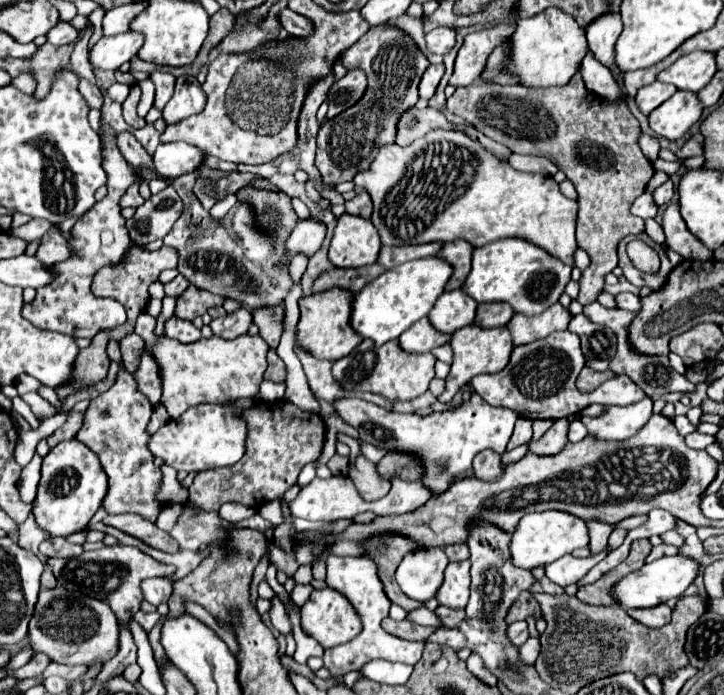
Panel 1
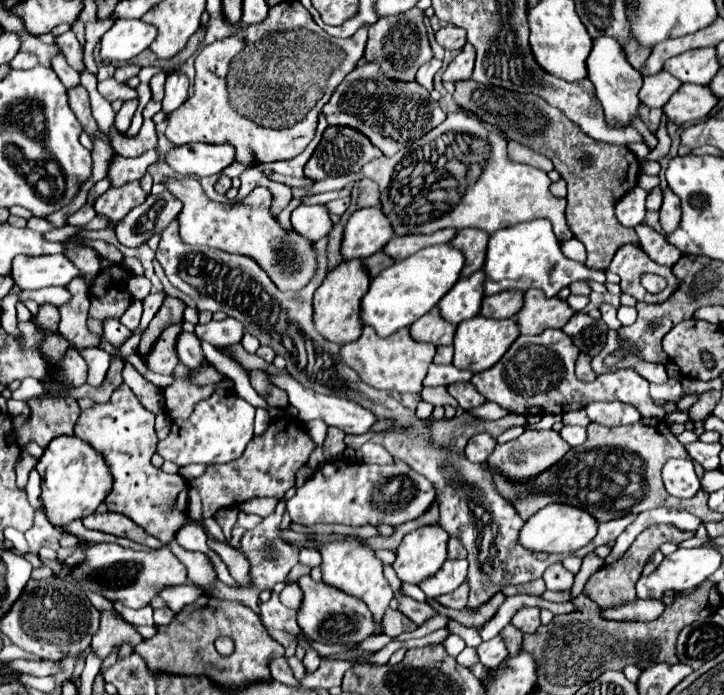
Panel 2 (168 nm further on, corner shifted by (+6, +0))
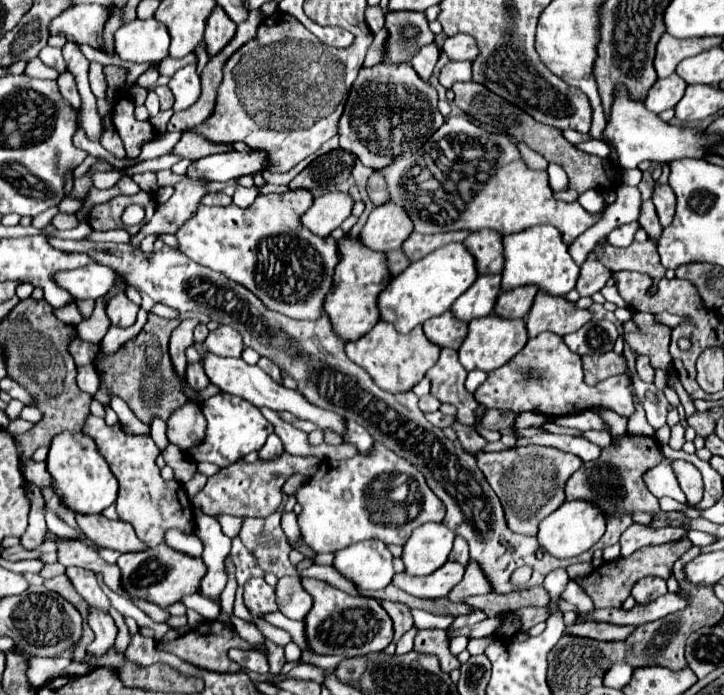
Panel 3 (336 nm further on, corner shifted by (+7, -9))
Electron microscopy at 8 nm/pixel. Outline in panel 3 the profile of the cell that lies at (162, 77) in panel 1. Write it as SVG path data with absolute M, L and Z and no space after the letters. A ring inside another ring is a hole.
M153 87L153 91L159 95L159 99L161 99L161 111L165 111L165 109L171 109L173 107L173 93L169 91L169 87Z

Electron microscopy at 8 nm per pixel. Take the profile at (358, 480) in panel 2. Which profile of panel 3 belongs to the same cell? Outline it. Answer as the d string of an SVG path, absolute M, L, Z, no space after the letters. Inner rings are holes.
M373 445L371 457L357 453L345 461L321 461L317 473L295 493L295 497L303 507L297 517L303 541L315 553L331 553L365 539L403 545L415 527L439 523L445 515L443 503L427 487L423 473L419 473L409 461L397 457L389 449L383 449L383 445ZM407 497L417 497L417 517L403 523L383 521L387 505L405 505ZM381 499L385 499L387 505L383 505Z

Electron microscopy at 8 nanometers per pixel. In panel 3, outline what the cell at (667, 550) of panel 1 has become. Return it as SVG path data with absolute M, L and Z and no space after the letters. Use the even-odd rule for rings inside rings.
M645 577L645 579L637 581L631 591L635 601L639 601L639 603L653 601L665 593L667 593L667 585L665 585L665 579L661 579L661 577Z

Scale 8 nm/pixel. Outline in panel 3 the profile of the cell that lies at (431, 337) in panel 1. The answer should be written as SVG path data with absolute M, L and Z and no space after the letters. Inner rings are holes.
M449 311L443 313L443 317L431 317L431 321L423 323L423 331L427 339L441 349L459 349L467 335L467 323L455 319Z

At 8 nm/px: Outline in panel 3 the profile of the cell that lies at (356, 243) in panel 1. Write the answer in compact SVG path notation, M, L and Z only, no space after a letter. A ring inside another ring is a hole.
M387 203L373 209L359 233L359 241L371 251L387 253L391 249L399 249L409 235L411 221L407 221L403 209Z

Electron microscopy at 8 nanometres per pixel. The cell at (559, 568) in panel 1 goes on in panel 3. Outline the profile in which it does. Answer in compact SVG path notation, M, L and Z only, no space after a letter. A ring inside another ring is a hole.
M555 569L555 571L551 571L551 573L545 577L545 581L543 581L543 587L545 587L545 591L549 593L551 605L555 605L557 609L561 609L563 613L575 609L573 605L569 605L567 601L561 599L561 593L565 591L567 581L569 581L569 577L567 577L567 573L565 573L563 569Z

